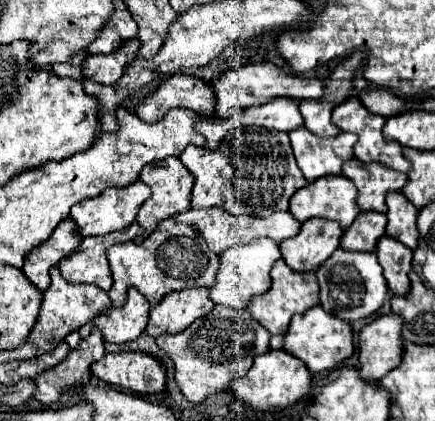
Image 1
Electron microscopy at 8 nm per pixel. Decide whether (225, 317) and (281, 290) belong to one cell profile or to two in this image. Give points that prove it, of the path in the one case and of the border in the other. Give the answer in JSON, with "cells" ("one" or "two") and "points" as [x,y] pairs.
{"cells":"two","points":[[246,309],[272,335]]}

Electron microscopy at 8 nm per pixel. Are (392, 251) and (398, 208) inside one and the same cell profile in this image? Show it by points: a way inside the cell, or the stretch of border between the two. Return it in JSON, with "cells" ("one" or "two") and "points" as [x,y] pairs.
{"cells":"two","points":[[386,235],[389,235],[396,241],[402,242],[405,246],[407,246],[408,249],[411,249],[413,251]]}

